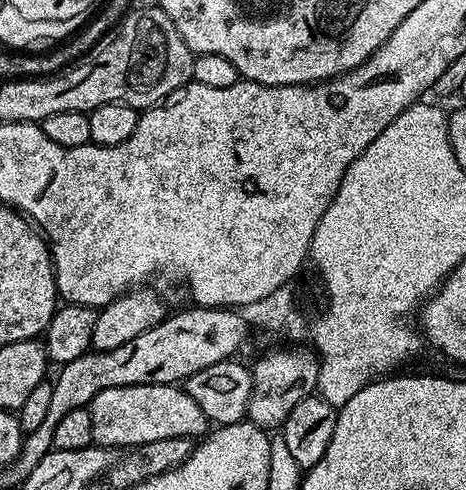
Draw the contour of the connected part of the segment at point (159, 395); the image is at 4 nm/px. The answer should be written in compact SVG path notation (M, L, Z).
M140 384L104 388L104 392L100 392L90 401L88 409L92 416L94 442L103 448L129 448L148 444L152 440L173 438L198 440L208 430L204 412L200 412L196 400L192 400L192 396L188 396L185 389L177 385Z

